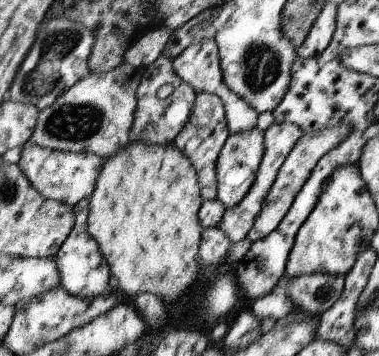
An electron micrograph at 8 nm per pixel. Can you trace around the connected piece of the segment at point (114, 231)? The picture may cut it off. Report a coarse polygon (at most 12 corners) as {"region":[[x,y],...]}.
{"region":[[176,144],[105,160],[88,233],[117,292],[198,279],[200,175]]}

